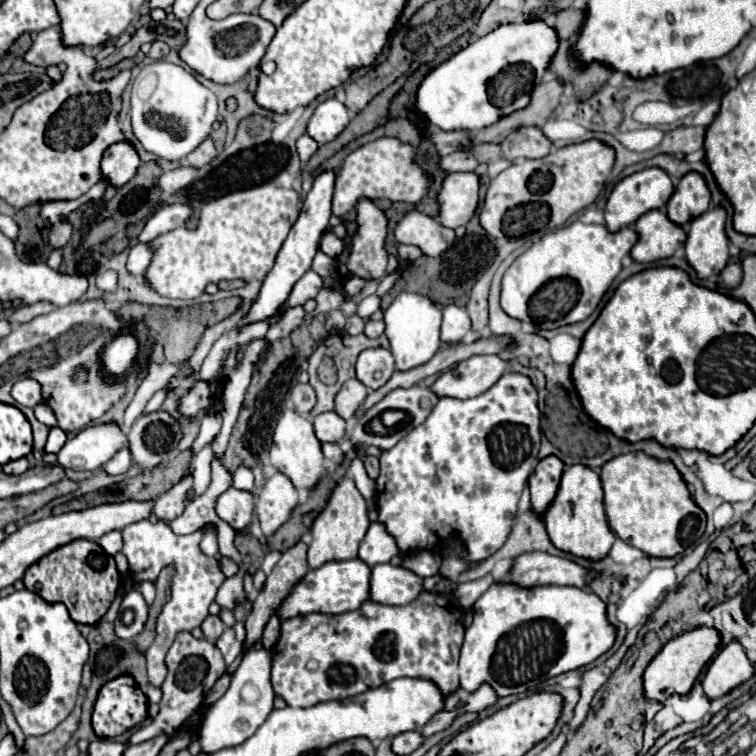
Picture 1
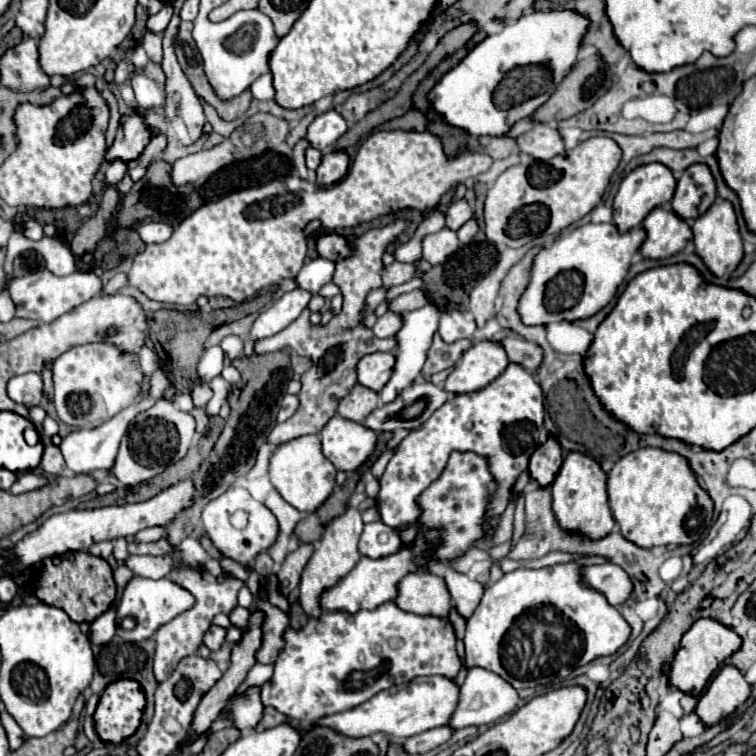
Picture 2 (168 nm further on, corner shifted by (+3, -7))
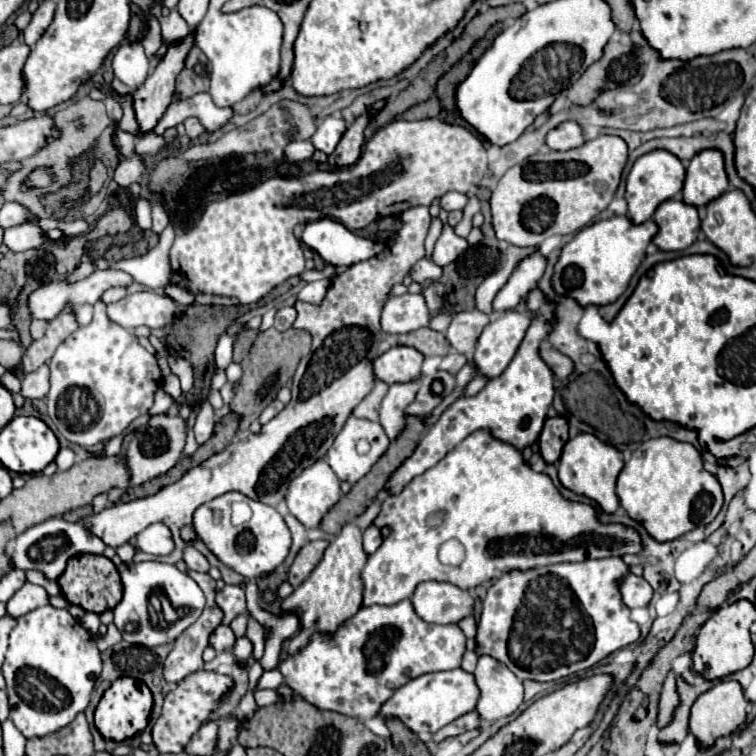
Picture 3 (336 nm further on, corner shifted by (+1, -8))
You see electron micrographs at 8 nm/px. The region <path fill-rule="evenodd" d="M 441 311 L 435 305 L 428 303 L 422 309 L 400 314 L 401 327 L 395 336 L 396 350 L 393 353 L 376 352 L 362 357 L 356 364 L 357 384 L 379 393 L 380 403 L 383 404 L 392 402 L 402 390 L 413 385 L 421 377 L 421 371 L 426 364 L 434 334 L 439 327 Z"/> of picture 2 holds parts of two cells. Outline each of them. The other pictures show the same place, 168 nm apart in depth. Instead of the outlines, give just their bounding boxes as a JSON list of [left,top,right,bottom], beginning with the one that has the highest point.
[[378,303,441,403],[356,352,394,393]]

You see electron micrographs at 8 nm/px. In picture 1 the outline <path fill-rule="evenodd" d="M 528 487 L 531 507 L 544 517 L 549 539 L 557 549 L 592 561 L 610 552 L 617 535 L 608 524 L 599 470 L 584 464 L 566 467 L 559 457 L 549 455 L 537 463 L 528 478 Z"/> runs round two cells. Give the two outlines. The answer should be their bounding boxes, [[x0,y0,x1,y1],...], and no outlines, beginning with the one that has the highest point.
[[528,455,564,516],[543,464,617,559]]

